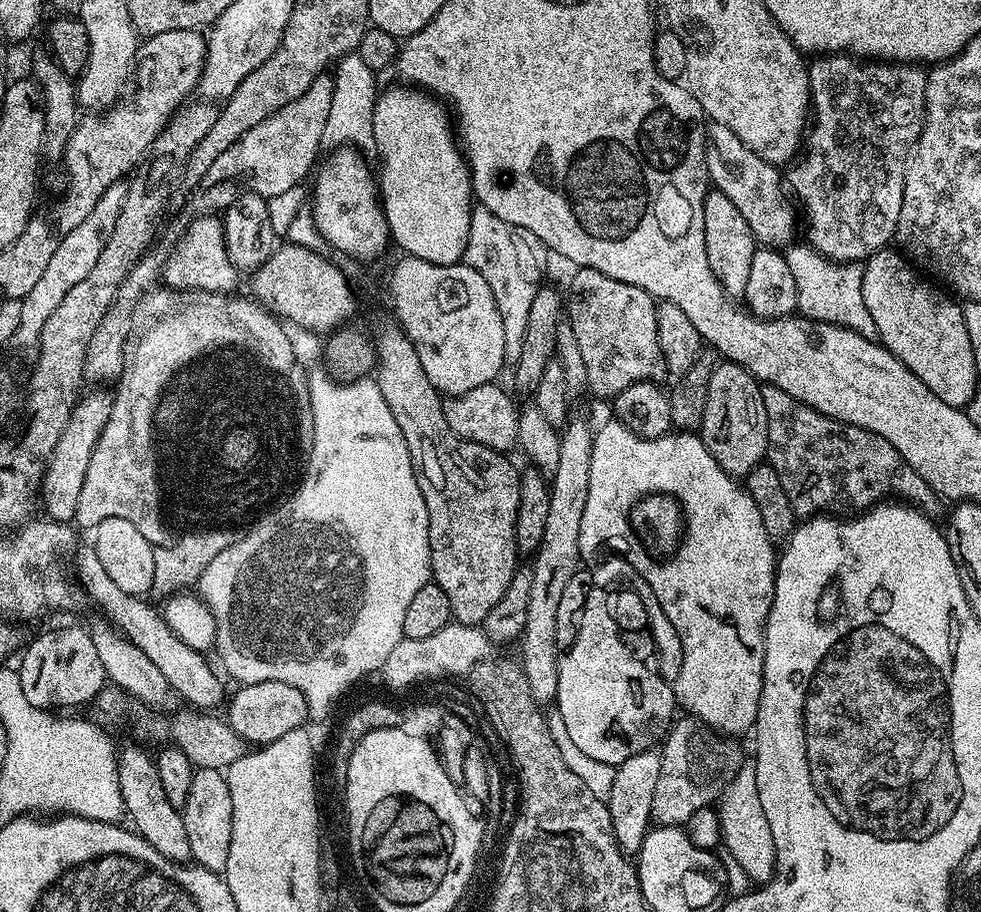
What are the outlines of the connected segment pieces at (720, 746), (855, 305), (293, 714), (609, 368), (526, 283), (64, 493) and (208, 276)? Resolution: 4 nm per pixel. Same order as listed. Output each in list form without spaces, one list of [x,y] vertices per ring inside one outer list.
[[[685,715],[683,719],[677,719],[669,728],[659,749],[662,771],[658,774],[658,786],[654,786],[654,802],[652,803],[652,818],[657,825],[687,825],[688,819],[698,810],[715,805],[724,793],[725,786],[736,777],[741,764],[746,760],[743,750],[736,745],[739,743],[733,737],[721,736],[695,716]]]
[[[820,257],[824,268],[806,268],[806,266],[790,266],[790,272],[795,280],[797,311],[815,322],[842,325],[854,329],[863,337],[879,341],[880,335],[874,323],[874,318],[866,307],[862,297],[862,274],[864,265],[859,261],[841,264]]]
[[[254,682],[253,684],[241,683],[237,688],[240,689],[233,696],[231,693],[227,701],[226,719],[234,734],[243,738],[245,745],[273,744],[278,738],[282,738],[282,734],[290,734],[290,730],[305,727],[309,719],[308,703],[294,686],[286,682]]]
[[[576,268],[566,288],[566,322],[574,330],[582,362],[586,362],[587,387],[596,396],[614,398],[626,386],[643,380],[663,381],[668,367],[658,346],[657,301],[638,286],[618,282],[593,268]]]
[[[473,207],[464,260],[471,268],[478,270],[482,278],[486,278],[486,283],[494,294],[498,314],[502,314],[504,355],[509,361],[516,361],[518,354],[522,354],[522,334],[526,334],[526,318],[530,314],[536,289],[541,287],[543,280],[540,279],[544,276],[548,259],[550,253],[547,246],[534,238],[530,230],[522,230],[522,226],[502,222],[502,218],[490,214],[490,210]]]
[[[92,392],[89,396],[79,397],[72,407],[70,418],[66,422],[66,427],[62,432],[61,438],[52,451],[51,458],[45,465],[44,478],[41,484],[40,500],[42,508],[45,508],[45,515],[56,521],[56,523],[71,523],[77,512],[78,497],[82,492],[82,483],[85,482],[86,469],[90,464],[90,454],[109,420],[110,410],[112,409],[112,396],[104,392]]]
[[[197,215],[186,231],[181,234],[176,247],[169,252],[162,273],[162,284],[165,289],[173,292],[218,292],[221,294],[232,294],[237,291],[238,273],[228,257],[223,223],[217,217],[215,220],[208,215]]]

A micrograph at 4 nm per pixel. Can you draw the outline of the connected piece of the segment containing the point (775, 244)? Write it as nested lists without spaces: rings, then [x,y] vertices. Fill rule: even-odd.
[[[721,124],[707,125],[704,133],[704,153],[711,187],[726,194],[726,198],[734,202],[742,218],[746,218],[746,226],[750,226],[753,236],[761,245],[780,250],[797,239],[795,236],[798,212],[782,187],[782,172],[777,165],[758,158],[758,154],[754,154],[754,150],[750,150],[750,146],[746,146],[746,142],[738,138],[738,134],[732,133]]]

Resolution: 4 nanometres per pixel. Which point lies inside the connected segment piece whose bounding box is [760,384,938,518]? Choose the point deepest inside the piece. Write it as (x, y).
(826, 466)

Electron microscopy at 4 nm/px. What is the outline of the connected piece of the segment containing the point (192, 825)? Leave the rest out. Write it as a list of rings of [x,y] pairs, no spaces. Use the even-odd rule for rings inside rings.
[[[196,768],[190,782],[190,798],[182,809],[192,860],[201,868],[223,873],[230,859],[230,834],[234,826],[234,802],[230,802],[228,777],[219,768]]]

